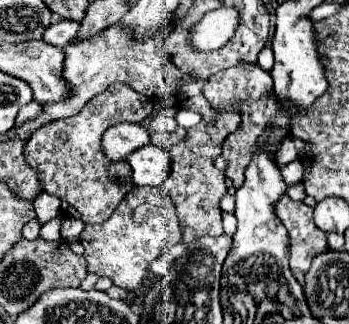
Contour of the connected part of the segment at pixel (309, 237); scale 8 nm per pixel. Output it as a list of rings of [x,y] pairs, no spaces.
[[[288,196],[280,198],[274,208],[278,220],[290,236],[290,270],[308,272],[312,258],[328,252],[326,234],[312,222],[312,208],[304,202],[294,202]]]

